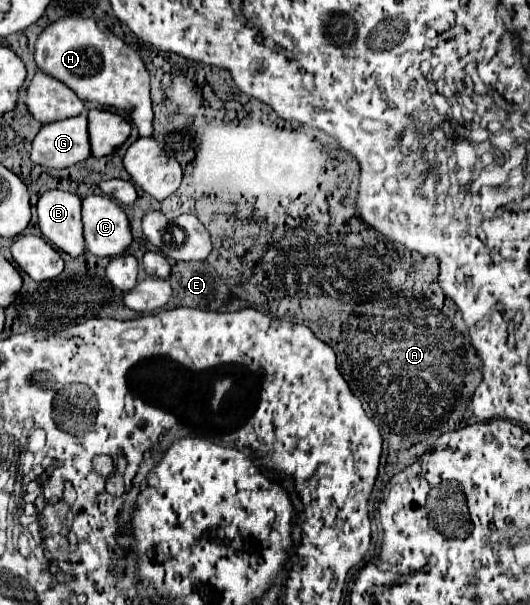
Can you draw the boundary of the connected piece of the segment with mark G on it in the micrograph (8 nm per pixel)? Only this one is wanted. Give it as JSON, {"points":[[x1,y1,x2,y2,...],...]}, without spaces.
{"points":[[86,115,44,125,32,141,30,157,46,169,66,169,86,161,90,157]]}

